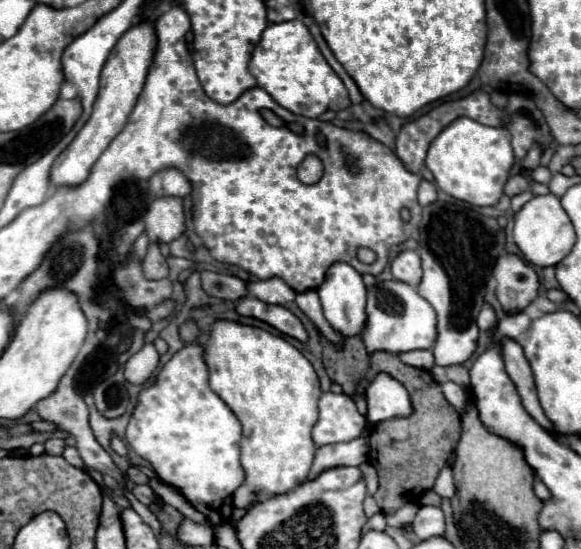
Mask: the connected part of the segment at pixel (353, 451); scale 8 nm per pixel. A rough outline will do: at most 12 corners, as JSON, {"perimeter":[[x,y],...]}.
{"perimeter":[[369,433],[347,443],[323,445],[309,479],[339,465],[361,465],[369,453]]}

